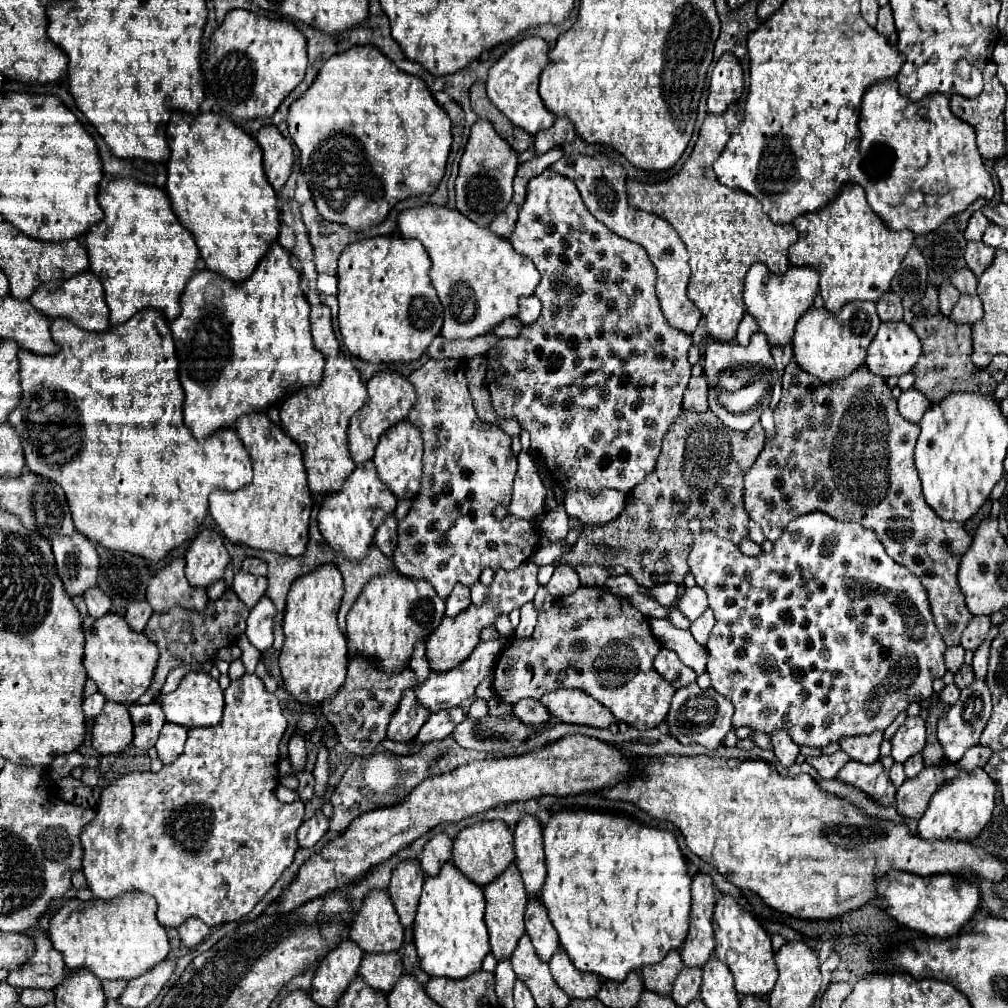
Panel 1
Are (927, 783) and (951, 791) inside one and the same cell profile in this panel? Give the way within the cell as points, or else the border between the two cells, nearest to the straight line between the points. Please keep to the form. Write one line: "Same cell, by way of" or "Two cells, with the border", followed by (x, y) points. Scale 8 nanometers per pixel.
Two cells, with the border (918, 820), (924, 815), (932, 794), (944, 782)

